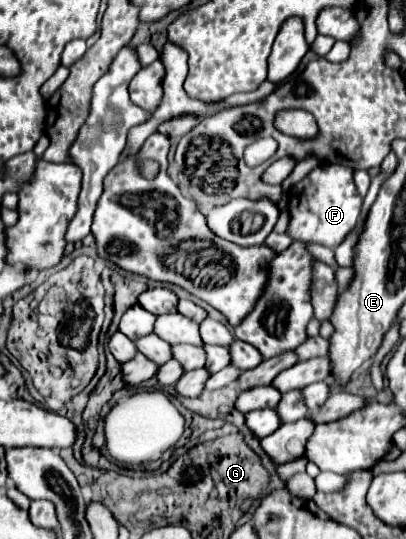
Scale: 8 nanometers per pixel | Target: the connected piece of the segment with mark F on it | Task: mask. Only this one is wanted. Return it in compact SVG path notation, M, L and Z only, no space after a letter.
M320 164L310 172L308 178L296 184L294 200L290 200L290 226L288 234L300 242L318 242L328 248L336 248L356 226L360 220L362 198L358 196L352 170L342 164Z

